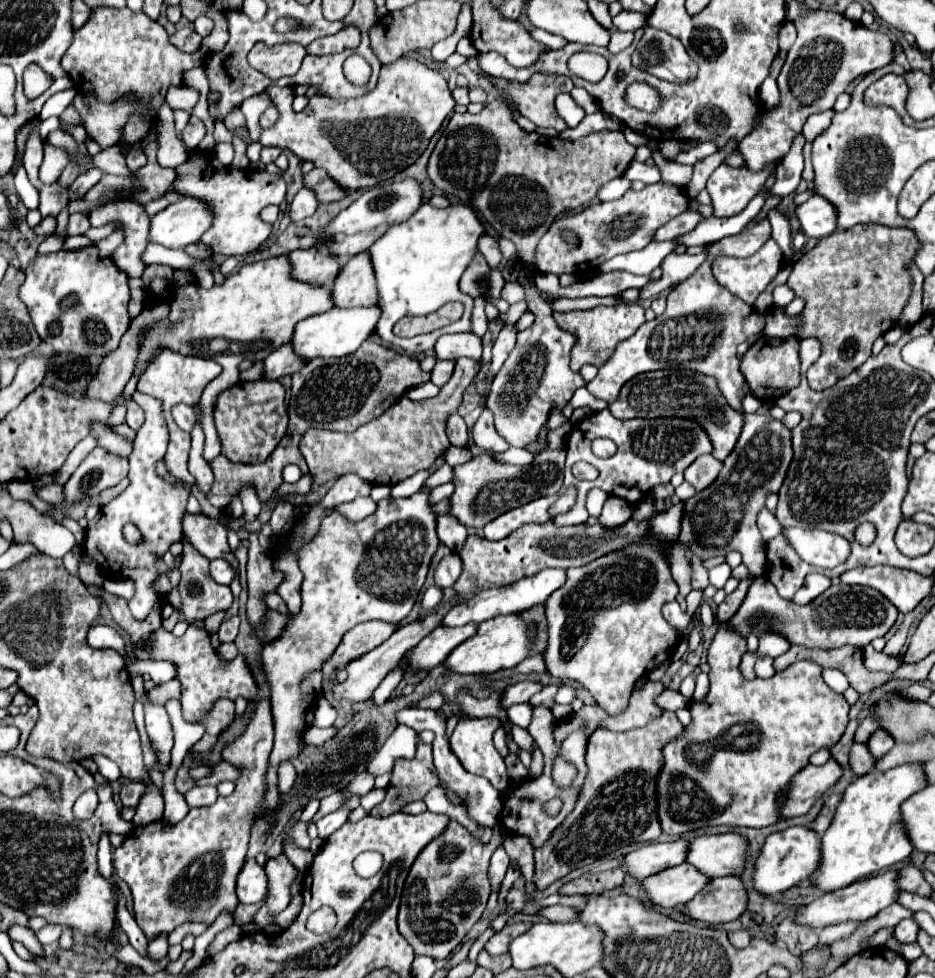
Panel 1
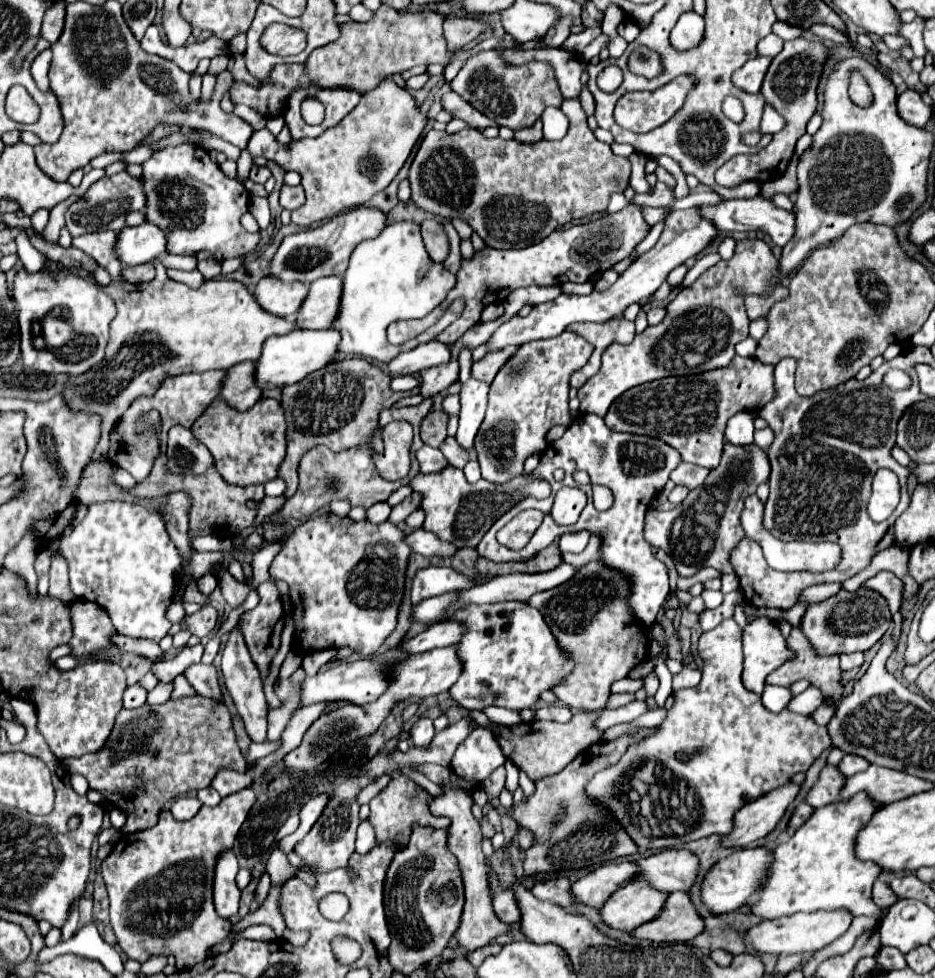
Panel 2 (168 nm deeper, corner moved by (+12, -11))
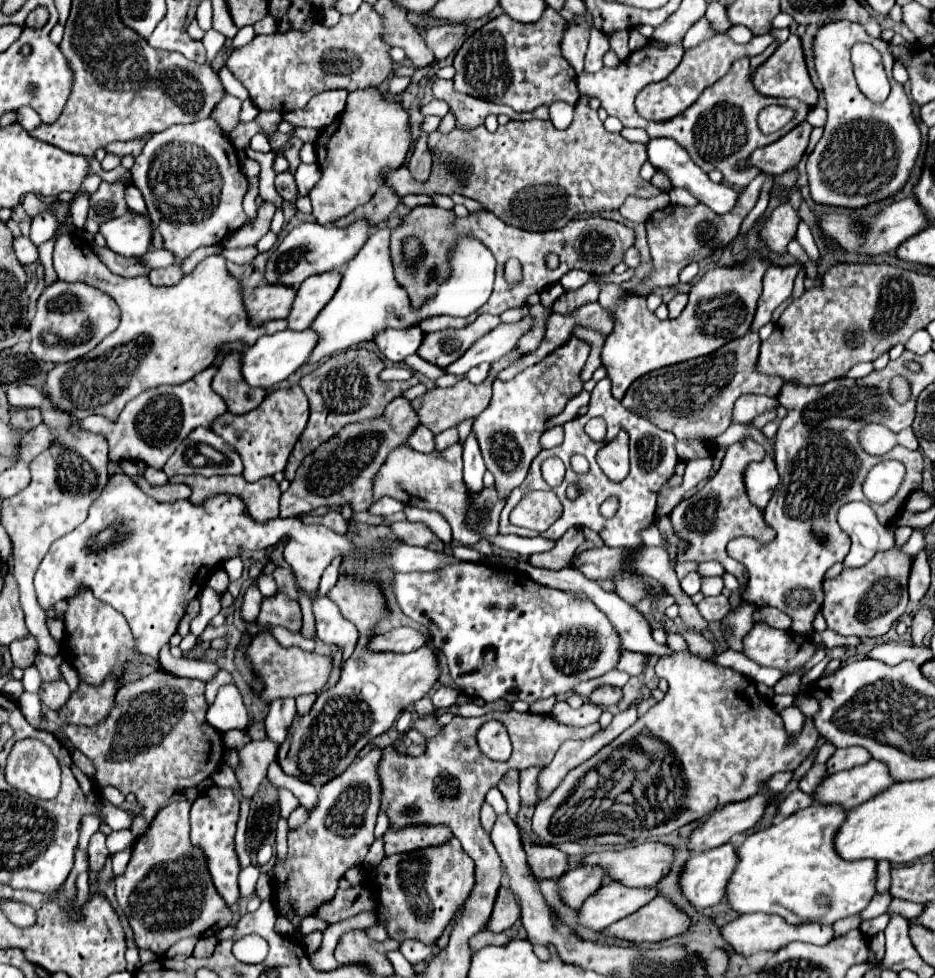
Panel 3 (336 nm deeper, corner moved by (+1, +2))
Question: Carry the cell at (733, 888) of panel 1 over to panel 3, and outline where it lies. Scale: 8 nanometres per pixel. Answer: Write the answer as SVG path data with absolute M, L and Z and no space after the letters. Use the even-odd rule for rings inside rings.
M659 894L641 910L605 928L607 934L625 938L629 942L661 942L665 938L683 934L691 926L689 914L685 914L671 898Z

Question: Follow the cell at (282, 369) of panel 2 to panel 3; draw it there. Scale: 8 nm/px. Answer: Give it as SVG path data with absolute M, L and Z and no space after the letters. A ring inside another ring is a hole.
M311 328L301 330L301 332L293 332L293 330L283 330L283 332L275 332L271 336L261 336L257 340L255 346L249 346L243 354L243 376L247 380L247 384L251 386L261 386L261 388L271 388L277 382L289 378L293 372L297 372L311 356L313 348L317 346L317 332L313 332Z

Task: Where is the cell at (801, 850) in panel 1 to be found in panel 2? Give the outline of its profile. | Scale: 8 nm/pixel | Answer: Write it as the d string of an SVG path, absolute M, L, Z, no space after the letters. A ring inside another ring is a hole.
M756 847L756 849L738 849L726 859L714 863L700 883L700 897L706 909L714 915L724 915L740 909L746 903L746 899L754 893L754 885L762 881L762 869L766 869L766 861L770 861L770 849Z

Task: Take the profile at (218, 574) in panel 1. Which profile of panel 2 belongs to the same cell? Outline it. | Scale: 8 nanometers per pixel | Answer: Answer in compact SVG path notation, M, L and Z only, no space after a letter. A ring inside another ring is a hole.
M212 573L200 577L200 581L198 581L198 589L200 589L204 595L210 595L216 587L218 587L218 579L216 579L216 575L212 575Z

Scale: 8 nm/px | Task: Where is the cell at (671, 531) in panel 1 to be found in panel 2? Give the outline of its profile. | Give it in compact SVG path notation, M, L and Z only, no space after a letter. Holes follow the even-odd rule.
M590 561L580 567L566 585L534 593L528 601L546 617L558 643L564 649L570 649L572 657L578 657L578 669L554 689L558 701L572 709L604 709L610 697L610 685L624 679L636 663L648 657L644 627L634 623L630 609L626 611L626 585L622 585L622 577L608 571L610 569L598 565L598 561Z

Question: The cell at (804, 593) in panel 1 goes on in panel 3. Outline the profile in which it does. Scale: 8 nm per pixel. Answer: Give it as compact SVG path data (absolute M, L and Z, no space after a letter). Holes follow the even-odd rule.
M851 502L839 510L839 526L851 538L851 550L843 560L845 568L865 566L877 552L895 548L893 526L879 524L869 504Z

